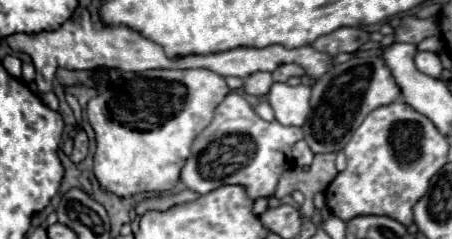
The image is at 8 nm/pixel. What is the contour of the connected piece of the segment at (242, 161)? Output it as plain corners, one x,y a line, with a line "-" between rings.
229,92
217,106
213,122
195,138
191,156
181,170
181,180
189,190
199,194
207,194
225,184
243,184
253,200
273,196
281,174
293,168
291,148
301,138
301,128
283,126
277,120
265,122
241,94

